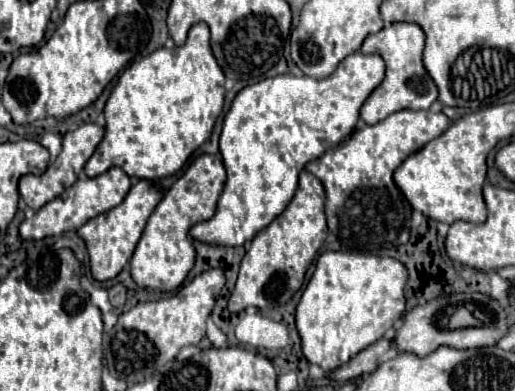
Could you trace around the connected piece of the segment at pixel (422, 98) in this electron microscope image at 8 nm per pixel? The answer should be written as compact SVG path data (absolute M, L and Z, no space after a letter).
M408 22L390 24L380 32L370 34L364 40L360 52L380 54L386 62L386 76L382 84L374 88L374 92L360 108L360 118L366 124L376 124L398 110L426 110L438 98L438 88L422 64L422 50L424 50L424 32L418 24L408 24Z

